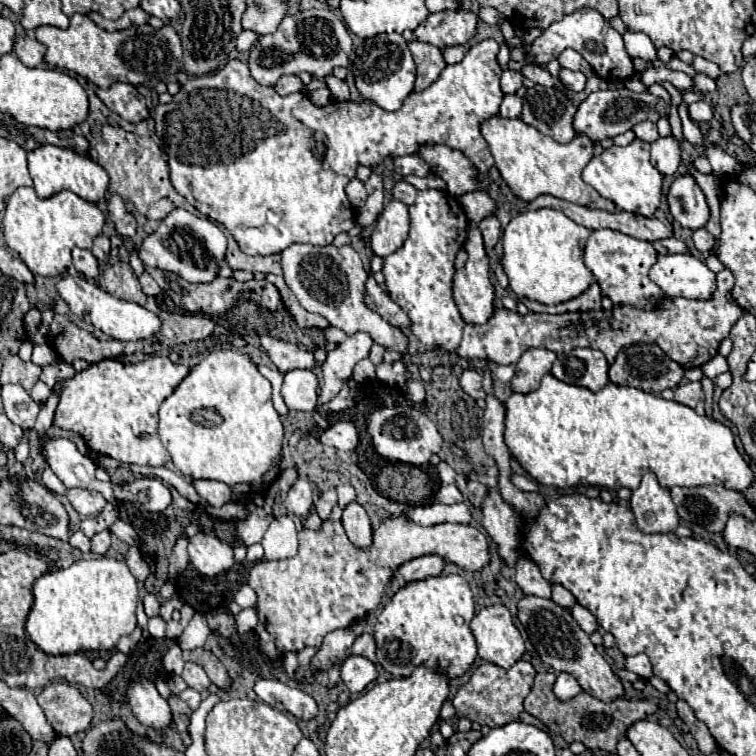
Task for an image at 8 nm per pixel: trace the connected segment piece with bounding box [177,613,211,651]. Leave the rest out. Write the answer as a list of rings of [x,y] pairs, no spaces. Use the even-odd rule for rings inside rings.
[[[193,615],[193,619],[189,621],[189,625],[185,627],[185,631],[181,633],[181,637],[177,639],[179,647],[185,649],[185,651],[193,651],[197,647],[203,647],[207,635],[211,633],[209,625],[207,625],[207,619],[203,615]]]

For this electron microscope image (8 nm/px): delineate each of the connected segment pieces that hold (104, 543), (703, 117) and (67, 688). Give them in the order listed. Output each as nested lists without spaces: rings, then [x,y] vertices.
[[[101,531],[101,533],[91,537],[91,551],[93,553],[101,553],[103,555],[103,553],[107,553],[109,545],[111,545],[111,533],[109,531]]]
[[[703,100],[689,105],[689,115],[695,121],[709,121],[713,117],[711,107]]]
[[[53,683],[45,687],[37,701],[51,727],[65,737],[85,731],[93,719],[91,703],[69,683]]]

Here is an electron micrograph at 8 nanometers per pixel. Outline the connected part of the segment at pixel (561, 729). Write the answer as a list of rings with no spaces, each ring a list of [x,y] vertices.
[[[545,671],[545,673],[537,673],[535,675],[535,683],[531,693],[525,697],[525,711],[531,713],[533,717],[541,719],[549,731],[559,733],[567,743],[573,741],[581,741],[587,749],[591,751],[611,751],[611,755],[615,755],[615,745],[617,741],[621,741],[621,737],[627,735],[627,729],[639,721],[645,719],[647,715],[651,715],[657,710],[657,706],[648,700],[629,700],[615,699],[611,703],[603,703],[587,693],[579,693],[577,697],[573,697],[571,701],[557,701],[551,687],[555,683],[555,675]]]

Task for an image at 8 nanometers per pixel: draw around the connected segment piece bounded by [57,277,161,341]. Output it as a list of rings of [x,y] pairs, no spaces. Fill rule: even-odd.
[[[63,277],[57,283],[57,291],[75,315],[79,315],[83,321],[95,325],[105,335],[109,335],[117,341],[141,341],[141,339],[153,337],[161,331],[161,319],[155,313],[147,311],[145,307],[141,307],[137,303],[121,301],[121,299],[105,293],[95,283],[89,283],[85,277]]]

